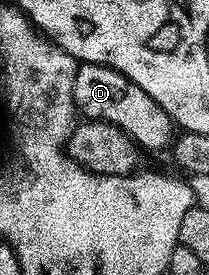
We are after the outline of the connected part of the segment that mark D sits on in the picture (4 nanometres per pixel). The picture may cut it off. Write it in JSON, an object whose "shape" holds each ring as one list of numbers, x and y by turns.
{"shape":[[80,63,74,77,74,95,77,112,85,120,101,119,104,123,112,123,125,135,131,137,137,148,156,151,159,147,167,148,174,137,174,124,169,115,150,97,150,93,142,93,134,81,130,81,122,73,97,63]]}

